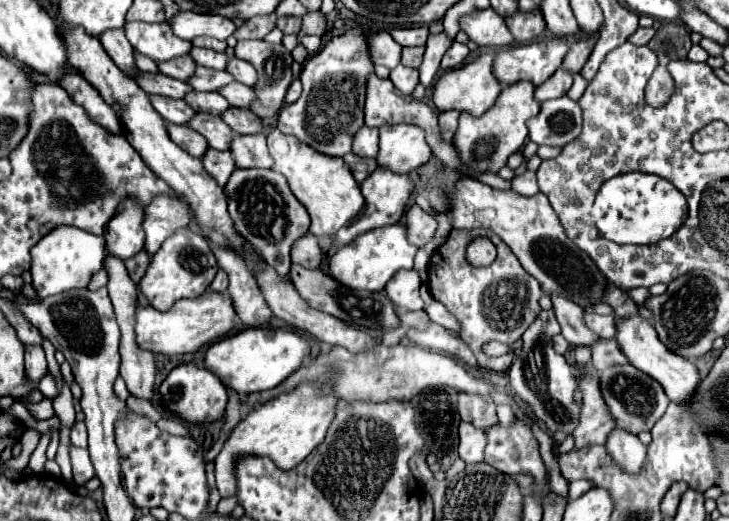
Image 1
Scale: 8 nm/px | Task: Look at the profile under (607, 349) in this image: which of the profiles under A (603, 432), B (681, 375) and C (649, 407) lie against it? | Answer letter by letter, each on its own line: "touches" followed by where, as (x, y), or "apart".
A: touches (594, 367)
B: touches (620, 349)
C: touches (613, 365)

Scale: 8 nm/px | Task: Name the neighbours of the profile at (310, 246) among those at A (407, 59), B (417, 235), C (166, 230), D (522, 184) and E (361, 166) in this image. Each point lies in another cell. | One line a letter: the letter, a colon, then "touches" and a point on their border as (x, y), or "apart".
A: apart
B: apart
C: apart
D: apart
E: apart

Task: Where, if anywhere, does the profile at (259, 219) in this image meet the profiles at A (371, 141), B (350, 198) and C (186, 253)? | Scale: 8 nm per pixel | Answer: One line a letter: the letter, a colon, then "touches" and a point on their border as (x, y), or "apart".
A: apart
B: touches (294, 195)
C: apart

